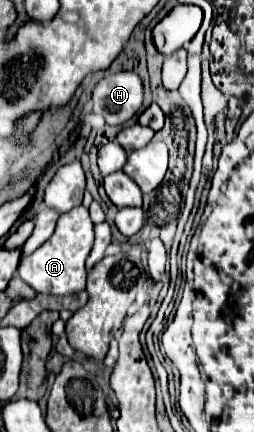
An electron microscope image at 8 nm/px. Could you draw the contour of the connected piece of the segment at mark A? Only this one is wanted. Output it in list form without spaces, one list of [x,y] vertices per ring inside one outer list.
[[[79,205],[59,217],[55,233],[43,243],[43,247],[35,249],[31,255],[19,261],[17,273],[37,293],[73,295],[85,289],[85,279],[87,279],[85,259],[91,247],[93,247],[93,223],[89,219],[89,211],[83,205]]]

